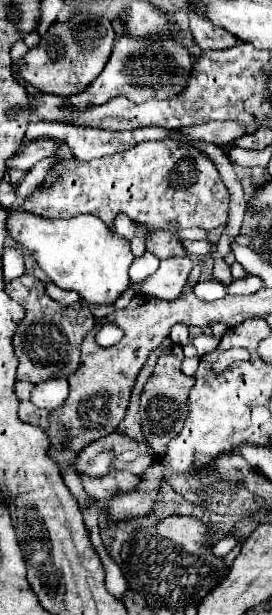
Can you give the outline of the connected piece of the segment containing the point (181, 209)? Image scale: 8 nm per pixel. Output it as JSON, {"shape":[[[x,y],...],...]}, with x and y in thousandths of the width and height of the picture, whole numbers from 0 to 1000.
{"shape":[[[577,228],[577,231],[518,231],[445,250],[408,250],[327,267],[290,267],[283,260],[239,260],[239,273],[224,280],[224,263],[210,263],[165,296],[121,315],[129,332],[85,328],[85,338],[114,348],[158,354],[268,354],[290,348],[349,348],[364,351],[408,374],[423,348],[452,345],[489,361],[533,364],[555,377],[607,374],[629,358],[643,358],[665,371],[798,371],[835,361],[842,345],[842,312],[790,280],[783,263],[768,263],[776,276],[754,280],[739,270],[717,270],[717,280],[680,276],[680,263],[717,257],[702,234],[651,228]]]}

